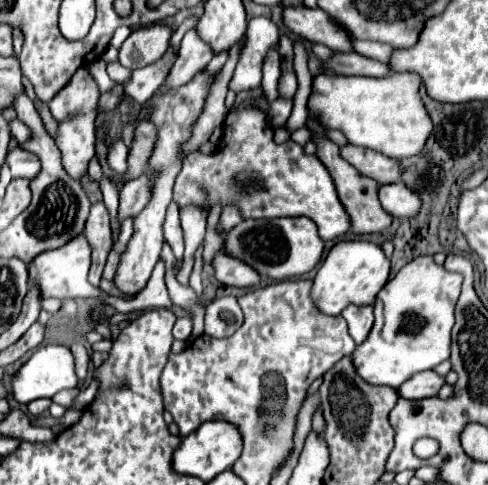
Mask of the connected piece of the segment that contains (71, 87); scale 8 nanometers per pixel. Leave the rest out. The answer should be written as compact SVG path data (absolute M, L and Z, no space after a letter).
M80 68L72 80L64 86L64 90L60 90L52 100L50 100L50 110L52 116L58 120L58 136L56 136L56 144L62 152L62 166L68 172L68 176L72 176L74 180L82 180L82 176L88 170L90 160L94 158L94 142L96 142L96 134L94 134L94 124L98 118L98 102L100 102L100 90L96 86L96 82L92 80L92 74L88 68Z

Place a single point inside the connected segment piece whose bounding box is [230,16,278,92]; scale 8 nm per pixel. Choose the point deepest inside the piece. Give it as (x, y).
(262, 35)

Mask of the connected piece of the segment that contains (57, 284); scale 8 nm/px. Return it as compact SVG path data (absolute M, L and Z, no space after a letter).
M84 234L74 236L72 240L68 240L68 244L56 248L56 250L48 250L42 252L40 256L36 256L36 260L30 264L30 280L40 284L42 296L44 298L88 298L94 296L98 290L94 290L88 284L88 270L90 270L90 256L92 256L92 246L88 244L88 238Z

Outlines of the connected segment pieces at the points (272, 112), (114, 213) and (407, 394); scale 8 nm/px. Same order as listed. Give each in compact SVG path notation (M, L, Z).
M278 98L276 102L272 102L270 110L268 110L270 126L272 128L282 128L286 124L286 120L290 118L290 112L292 112L292 100Z
M102 178L102 180L100 180L100 188L102 188L102 194L104 194L106 210L108 210L108 214L110 214L112 240L114 240L114 244L116 244L116 242L118 242L118 236L120 236L120 222L118 222L118 188L116 188L116 184L112 184L112 180L108 180L108 178Z
M424 370L416 376L412 376L412 380L406 380L406 384L400 386L398 394L410 400L418 400L418 398L430 398L430 396L438 396L440 388L446 384L444 376L436 374L434 370Z

